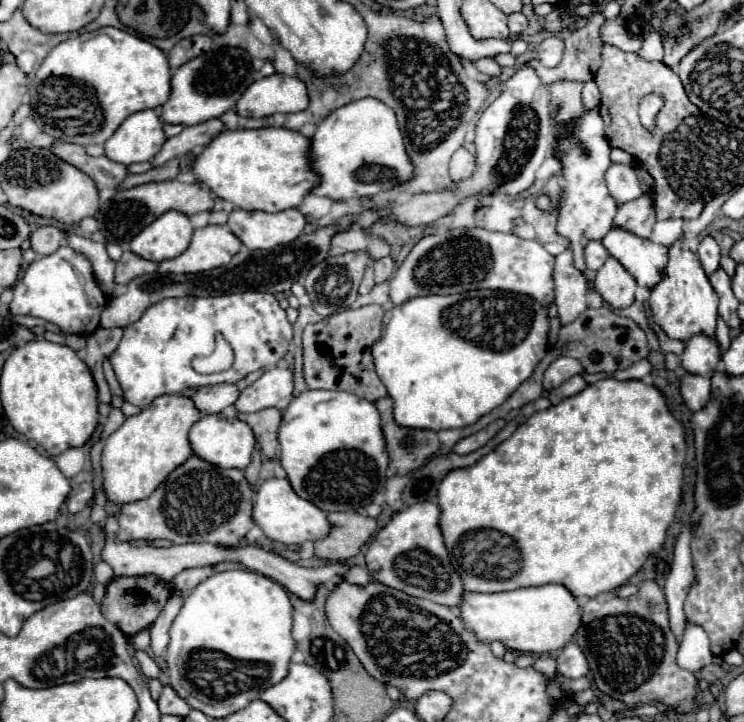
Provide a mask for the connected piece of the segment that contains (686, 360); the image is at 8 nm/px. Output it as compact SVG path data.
M693 336L681 354L681 366L687 374L709 376L715 372L721 362L721 352L717 340L709 340L707 336Z

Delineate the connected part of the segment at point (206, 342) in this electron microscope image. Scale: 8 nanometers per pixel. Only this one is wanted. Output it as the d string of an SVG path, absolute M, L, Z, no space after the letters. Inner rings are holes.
M241 292L241 294L225 294L225 296L209 296L209 298L197 298L197 296L185 296L185 298L165 298L145 310L145 314L129 324L125 328L125 334L117 346L117 350L111 354L111 366L115 370L117 382L123 390L123 396L127 402L145 408L149 406L157 396L163 394L179 394L187 388L203 388L213 384L237 384L247 374L261 370L261 368L273 368L289 350L289 342L293 338L293 326L287 320L285 310L279 306L277 298L269 292ZM221 332L223 338L231 344L235 352L235 362L229 370L217 372L211 376L197 374L191 368L191 360L195 356L207 356L211 354L213 336Z

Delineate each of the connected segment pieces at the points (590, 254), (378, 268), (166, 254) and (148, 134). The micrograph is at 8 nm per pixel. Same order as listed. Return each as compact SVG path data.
M601 242L587 244L587 248L585 248L585 262L591 272L597 272L605 264L607 256L609 256L609 252L605 250L605 246Z
M387 256L387 258L381 258L381 260L373 262L373 268L375 268L375 282L381 284L381 282L385 282L385 280L391 278L393 268L395 268L395 262Z
M165 212L145 230L141 230L129 244L129 248L151 262L177 258L191 242L193 226L181 212Z
M141 110L131 114L115 134L103 144L105 156L119 164L147 162L151 160L165 142L163 124L155 110Z

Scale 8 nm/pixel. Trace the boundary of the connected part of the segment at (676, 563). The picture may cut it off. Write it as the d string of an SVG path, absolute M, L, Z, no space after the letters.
M685 524L673 550L673 564L671 572L665 580L663 592L669 604L669 620L671 620L671 630L677 640L681 640L687 618L683 612L685 598L695 584L695 568L693 568L693 558L691 558L691 524Z

